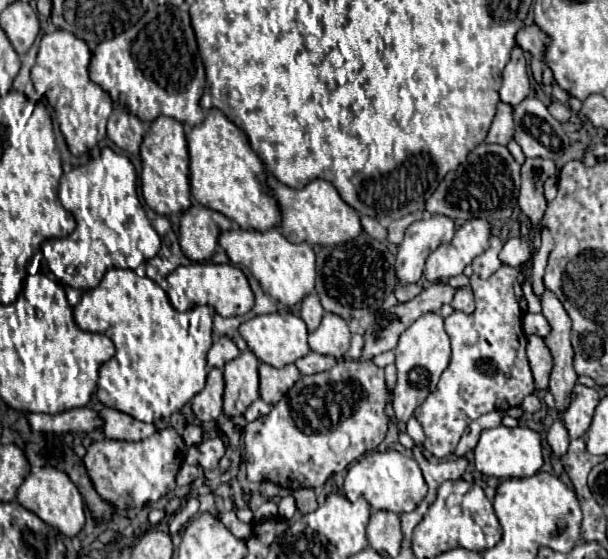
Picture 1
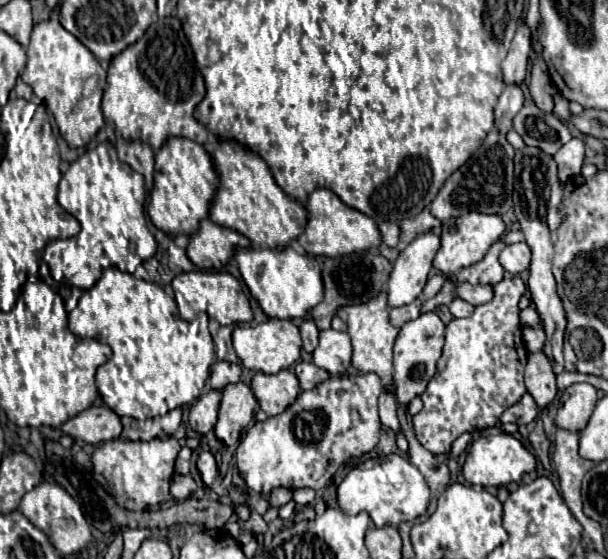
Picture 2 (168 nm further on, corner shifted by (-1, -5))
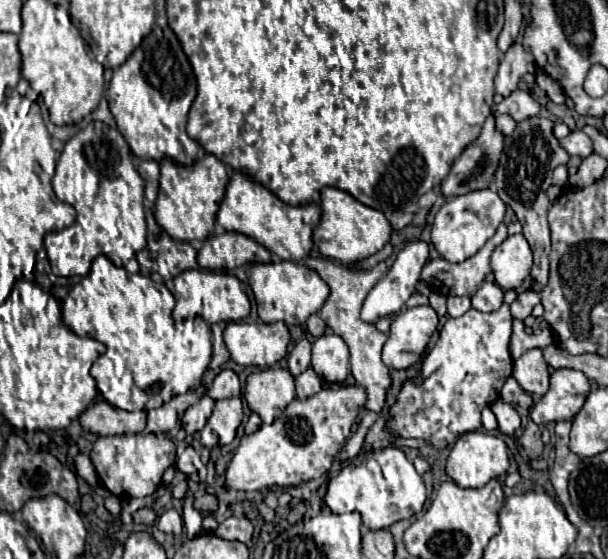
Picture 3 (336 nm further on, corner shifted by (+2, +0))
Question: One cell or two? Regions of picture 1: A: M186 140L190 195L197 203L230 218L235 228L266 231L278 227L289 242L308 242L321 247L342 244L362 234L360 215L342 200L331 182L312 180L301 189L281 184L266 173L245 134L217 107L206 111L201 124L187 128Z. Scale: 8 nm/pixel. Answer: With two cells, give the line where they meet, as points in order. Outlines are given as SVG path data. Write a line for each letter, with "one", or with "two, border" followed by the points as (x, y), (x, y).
A: two, border (266, 173), (264, 185), (278, 206), (278, 226)

